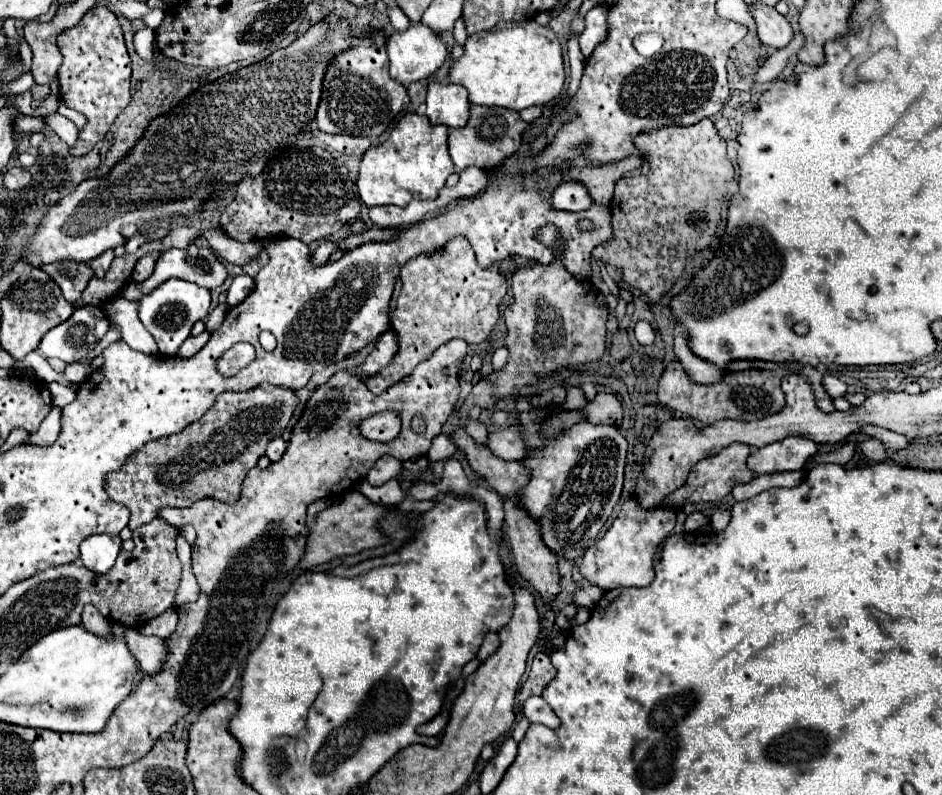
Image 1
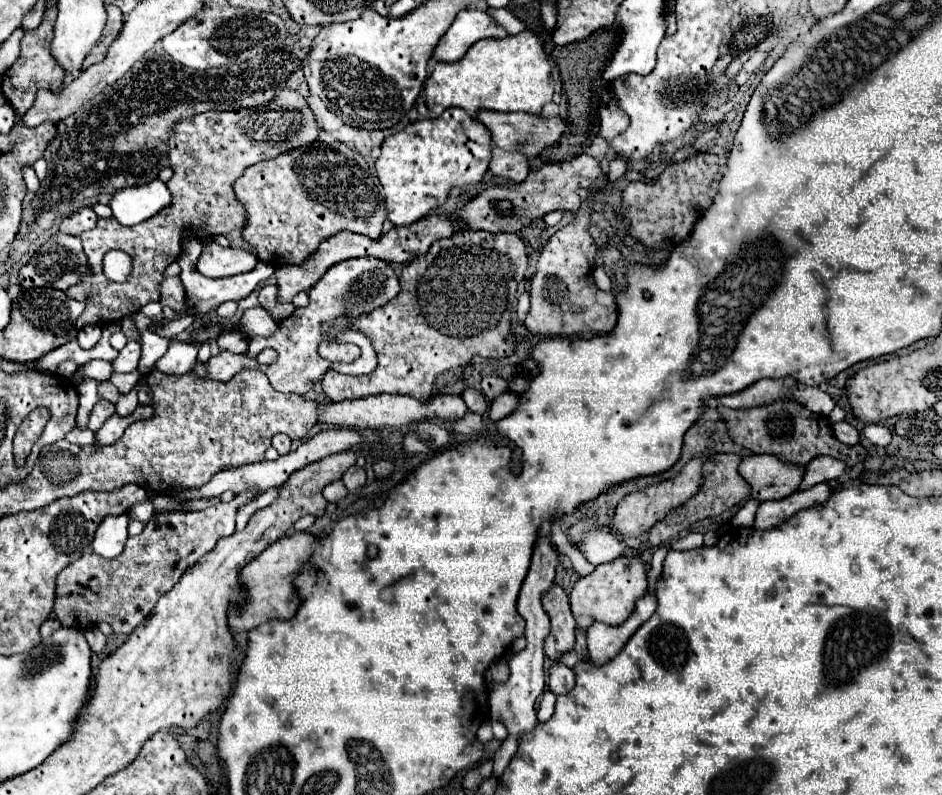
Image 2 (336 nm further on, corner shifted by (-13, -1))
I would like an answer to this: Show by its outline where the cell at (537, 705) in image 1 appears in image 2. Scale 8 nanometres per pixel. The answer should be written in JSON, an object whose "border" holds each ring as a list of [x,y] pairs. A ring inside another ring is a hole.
{"border":[[[556,663],[552,665],[550,669],[550,679],[548,679],[548,689],[556,695],[562,695],[562,693],[568,693],[574,689],[574,671],[562,663]]]}

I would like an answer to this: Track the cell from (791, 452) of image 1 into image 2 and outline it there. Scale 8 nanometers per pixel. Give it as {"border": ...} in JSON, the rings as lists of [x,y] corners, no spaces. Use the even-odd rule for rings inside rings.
{"border":[[[748,455],[740,463],[740,473],[752,487],[752,499],[764,503],[796,493],[804,469],[772,455]]]}

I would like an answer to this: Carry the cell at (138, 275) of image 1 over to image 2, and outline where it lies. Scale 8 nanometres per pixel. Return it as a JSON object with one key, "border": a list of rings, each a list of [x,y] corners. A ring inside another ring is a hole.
{"border":[[[166,277],[160,285],[160,293],[162,293],[162,299],[160,299],[162,305],[168,305],[178,313],[188,311],[188,307],[184,305],[184,285],[180,285],[178,277]]]}

